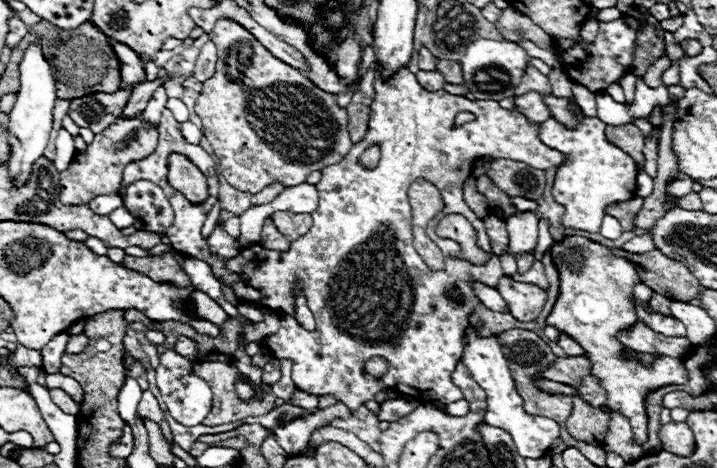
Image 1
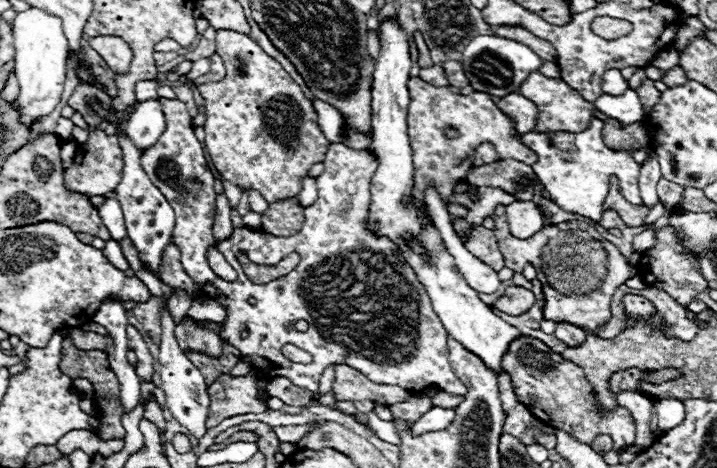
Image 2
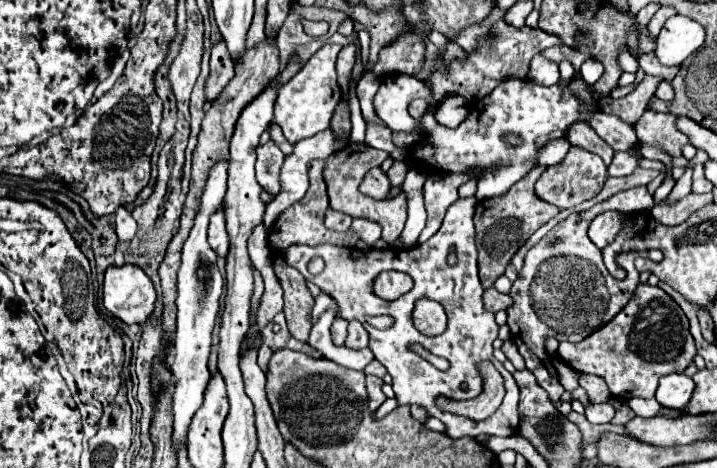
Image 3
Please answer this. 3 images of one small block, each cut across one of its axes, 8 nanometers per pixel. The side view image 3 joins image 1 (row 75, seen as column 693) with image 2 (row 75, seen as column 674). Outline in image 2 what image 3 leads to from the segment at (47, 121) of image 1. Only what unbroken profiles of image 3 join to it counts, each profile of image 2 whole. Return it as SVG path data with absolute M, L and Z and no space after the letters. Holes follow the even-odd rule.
M36 8L20 12L14 20L12 32L14 32L14 48L16 48L14 74L20 84L20 94L16 98L18 102L16 112L34 134L40 126L40 120L48 116L60 102L66 68L68 68L68 60L66 60L66 54L70 52L68 40L64 36L60 18L50 16L44 10L36 10Z

